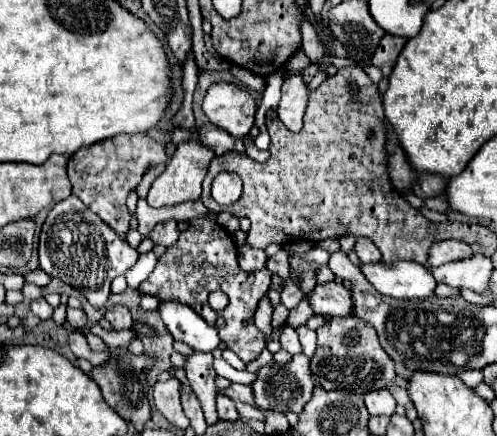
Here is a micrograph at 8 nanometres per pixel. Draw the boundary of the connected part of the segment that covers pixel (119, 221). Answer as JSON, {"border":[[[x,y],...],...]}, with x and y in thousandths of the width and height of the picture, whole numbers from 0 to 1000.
{"border":[[[231,310],[163,337],[139,365],[139,415],[147,424],[147,447],[155,447],[187,489],[195,489],[219,521],[239,539],[260,530],[260,484],[252,470],[256,443],[272,433],[304,378],[332,374],[336,356],[324,328],[308,323],[300,310]]]}

